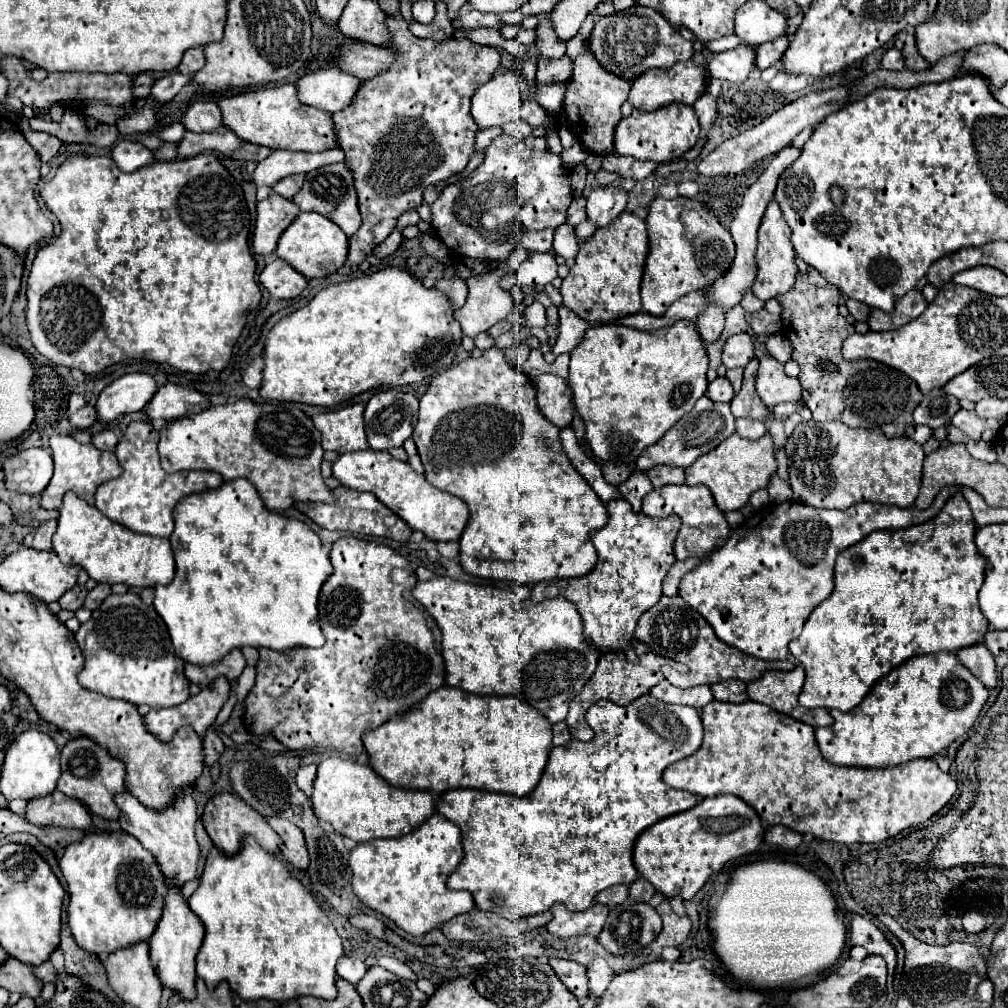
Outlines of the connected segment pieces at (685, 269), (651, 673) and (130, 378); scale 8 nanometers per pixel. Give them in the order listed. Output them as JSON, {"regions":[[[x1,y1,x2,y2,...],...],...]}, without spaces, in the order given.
{"regions":[[[655,198,649,206,647,214,647,234,649,234,649,252,645,260,643,280,641,280,641,302,643,310,653,316,663,316,665,310,679,298,683,298,691,290,705,288,715,280,715,276,721,276,735,258,735,244,731,240,731,234,719,224,715,216,711,216,697,200,691,198]],[[623,650,619,652,605,652,601,658,599,658,599,664,597,664,597,670,595,670,595,676,591,676,591,680,583,686,581,694,575,696,575,700,571,700,571,708,569,708,569,714,567,714,567,726,573,734,573,738,577,740,591,740,593,738,593,732,589,728,589,724,585,722,585,712,599,700,611,700,619,706,627,706,631,704,635,698,647,694,657,682,663,680,663,672,661,670,649,670,641,664,631,664,627,662,627,656]],[[133,372,109,384,97,400,97,416,101,422,111,422,121,414,143,410,157,392,157,382,151,374]]]}

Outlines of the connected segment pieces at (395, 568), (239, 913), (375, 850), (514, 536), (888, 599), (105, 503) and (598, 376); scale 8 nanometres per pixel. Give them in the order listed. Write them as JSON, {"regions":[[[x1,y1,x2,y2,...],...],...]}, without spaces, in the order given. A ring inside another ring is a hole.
{"regions":[[[345,536,339,538,333,548,331,548,331,562,335,572,325,580,321,594,319,594,319,624,321,624,321,632,325,636,325,644,321,648,293,648,293,650,285,650,285,652,277,652,271,648,259,648,259,660,257,660,257,678,255,678,255,686,251,688,251,692,245,698,247,710,245,710,245,728,249,734,273,734,281,744,285,744,291,750,313,750,313,748,333,748,333,750,341,750,349,756,359,756,363,752,363,742,361,736,367,730,373,730,377,726,381,726,383,722,387,722,387,718,393,718,395,714,403,714,407,712,411,706,415,706,419,700,423,700,429,692,437,690,439,686,445,684,445,664,443,664,443,656,439,652,441,648,441,632,435,624,435,620,421,608,421,604,411,596,411,588,407,588,405,584,411,575,409,570,409,562,393,552,389,546,385,544,377,544,373,540,361,540,355,536]],[[245,836,237,854,227,856,217,848,209,850,199,888,189,898,189,906,205,924,205,940,197,954,197,976,205,980,207,988,229,982,231,990,243,1000,267,998,285,1002,299,996,337,998,335,964,343,954,337,930,303,884,289,874,285,862,263,850,251,836]],[[435,812,417,830,399,836,357,844,351,850,353,892,375,912,381,912,411,936,423,936,457,914,475,908,471,892,449,890,445,880,461,862,461,832,449,818]],[[489,348,483,352,481,358,467,358,465,362,459,362,457,366,447,368,445,372,441,372,437,378,433,378,433,382,429,384,427,392,421,396,421,406,419,406,419,420,417,426,413,430,413,440,417,444,421,462,425,466,425,478,437,486,439,490,445,490,449,494,455,494,457,498,461,498,467,506,469,506,469,524,459,540,461,544,461,566,465,572,479,576,479,578,489,580,504,580,515,582,518,585,537,584,541,580,553,580,553,578,579,578,585,576,587,572,591,572,597,564,597,552,595,546,591,542,591,532,597,528,603,528,607,524,607,508,603,506,603,502,597,498,597,494,589,488,589,484,583,480,583,476,579,476,579,472,571,466,567,454,563,452,561,446,561,438,559,438,559,428,555,428,549,420,545,420,537,408,535,402,535,388,531,384,531,380,521,374,515,366,511,366,505,360,505,352,499,348],[497,564,515,564,515,574,497,574,501,570,497,570]],[[953,494,935,518,905,530,871,532,841,552,835,564,835,588,831,596,813,610,801,636,789,644,789,652,805,668,799,704,803,708,837,708,849,712,867,696,877,680,911,656,943,650,957,652,981,642,989,622,979,610,977,592,983,584,987,560,979,556,973,536,975,520,971,508,963,494]],[[139,420,129,422,123,438,115,448,115,456,119,460,119,466,123,468,123,474,103,482,97,488,95,506,113,522,119,522,133,532,169,538,173,532,175,504,193,492,203,492,219,486,223,478,219,472,199,472,199,470,167,474,159,464,157,442,159,442,159,430,155,430,149,422,139,422]],[[679,320,675,322,673,326,669,328,659,328,659,330,651,330,651,332,645,332,645,330,637,330,637,328,629,328,629,326,623,326,623,324,597,324,593,328,587,328,583,340,575,346,575,350,571,352,571,362,569,362,569,386,573,390,573,396,575,396,575,406,577,406,577,412,581,414,583,422,585,422,585,430,587,430,587,442,591,444,591,450,597,458,601,460,615,460,615,462,635,462,639,458,639,454,649,448,651,444,655,444,657,440,663,438,663,434,677,422,681,420,685,414,689,414,695,406,695,402,705,394,707,390,707,368,709,368,709,358,707,358,707,352,705,352,705,346,701,342,701,336,695,328,695,324,691,324,689,320]]]}

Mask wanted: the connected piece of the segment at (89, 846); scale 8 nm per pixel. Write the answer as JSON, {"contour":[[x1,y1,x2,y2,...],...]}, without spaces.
{"contour":[[89,830,83,840,65,848,59,866,69,886,67,922,83,950,103,956,151,938,167,888,155,856,137,838,127,832]]}

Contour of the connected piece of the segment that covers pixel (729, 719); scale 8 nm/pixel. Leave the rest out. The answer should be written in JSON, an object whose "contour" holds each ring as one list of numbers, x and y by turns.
{"contour":[[747,700,747,702,741,702,741,704,731,704,731,702,709,702,707,706,701,708,701,720,703,720,703,726,705,726,705,738,703,738,703,744,701,748,689,756,689,758,683,758,679,762,673,762,665,772,663,772,663,782,669,784,671,788,675,790,687,790,691,794,699,794,699,796,715,796,715,794,735,794,739,796,741,800,745,800,749,806,753,806,761,820,769,826,773,824,781,824,781,826,787,826,787,828,795,828,795,832,811,832,813,836,821,838,821,840,829,840,829,842,839,842,839,844,877,844,877,842,885,842,887,838,893,838,897,836,901,830,909,828,909,826,915,826,915,824,923,824,927,822,933,814,937,814,941,808,945,808,949,804,949,800,955,796,957,792,957,782,951,774,947,772,941,772,939,766,933,762,933,760,913,760,913,762,907,762,907,764,899,764,899,766,887,766,887,768,849,768,849,766,835,766,831,762,827,762,819,748,817,748,817,740,815,740,815,728,809,726,809,724,803,724,791,716,783,716,779,712,775,712,773,708,769,706,763,706,759,702,753,702,753,700]]}

